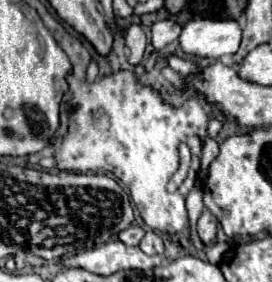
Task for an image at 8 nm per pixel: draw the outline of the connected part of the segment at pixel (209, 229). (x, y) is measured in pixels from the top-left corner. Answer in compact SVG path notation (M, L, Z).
M204 210L202 216L200 216L200 220L198 220L198 236L202 238L204 244L210 244L216 238L216 230L218 230L216 218L208 210Z

